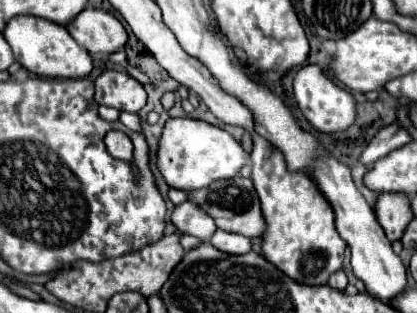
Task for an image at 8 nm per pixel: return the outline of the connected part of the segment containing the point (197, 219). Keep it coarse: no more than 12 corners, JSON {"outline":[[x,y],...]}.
{"outline":[[185,201],[171,215],[187,235],[209,241],[215,221],[197,203]]}

